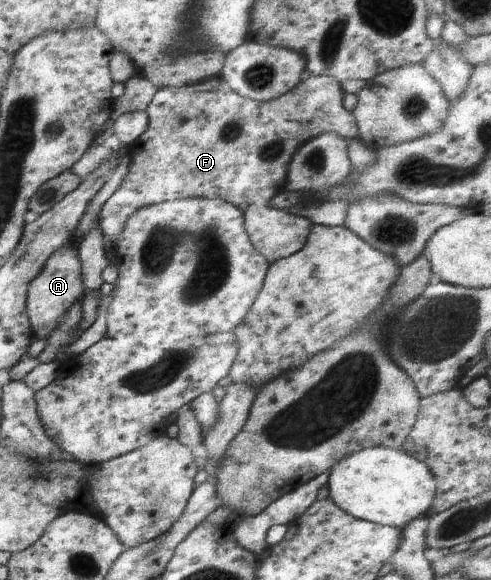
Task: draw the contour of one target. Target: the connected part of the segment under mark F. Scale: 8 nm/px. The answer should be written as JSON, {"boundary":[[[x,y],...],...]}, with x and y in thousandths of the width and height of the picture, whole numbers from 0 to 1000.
{"boundary":[[[623,128],[591,159],[548,174],[485,166],[448,133],[320,153],[293,191],[303,203],[297,228],[259,252],[267,272],[263,298],[202,362],[218,445],[232,445],[251,390],[281,360],[387,338],[460,341],[460,348],[487,359],[509,417],[550,455],[615,431],[635,383],[558,359],[548,348],[580,328],[591,272],[613,248],[664,229],[697,236],[707,253],[727,241],[725,205],[701,188],[701,166],[680,133]]]}

